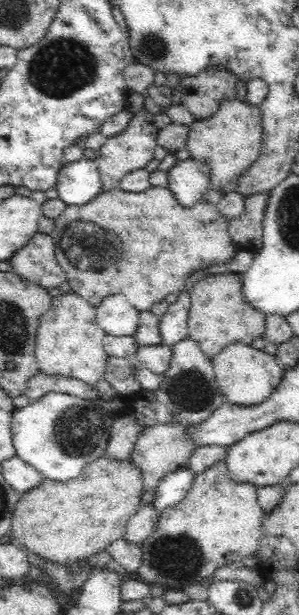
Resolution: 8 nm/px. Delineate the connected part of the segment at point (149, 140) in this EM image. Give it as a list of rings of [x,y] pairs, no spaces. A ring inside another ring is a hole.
[[[145,109],[135,113],[129,127],[123,133],[108,138],[101,148],[96,151],[95,162],[97,162],[102,181],[101,192],[119,189],[124,175],[136,169],[143,169],[149,161],[154,159],[153,152],[157,145],[158,129],[152,124],[151,116],[152,113]]]

